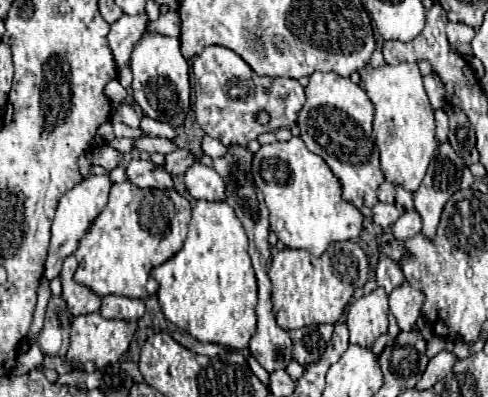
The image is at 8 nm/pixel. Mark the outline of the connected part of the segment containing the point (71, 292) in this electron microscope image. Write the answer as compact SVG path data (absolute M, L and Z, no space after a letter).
M67 257L63 261L63 269L61 269L61 283L63 283L63 293L61 297L67 303L67 309L77 317L77 315L89 315L99 311L101 307L101 297L95 295L91 289L87 289L85 285L79 285L73 281L73 273L77 269L77 259L75 257Z

